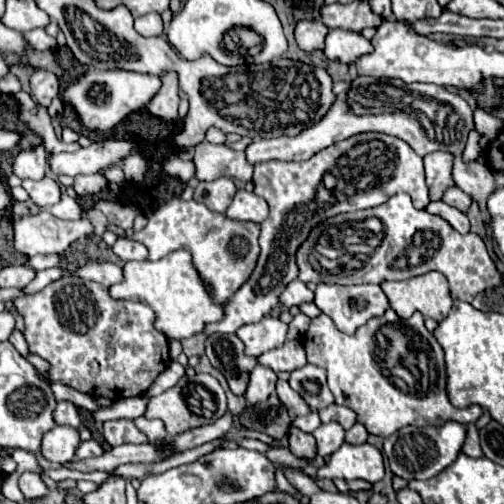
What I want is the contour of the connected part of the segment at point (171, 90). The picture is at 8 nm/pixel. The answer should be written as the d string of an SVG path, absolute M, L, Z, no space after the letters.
M166 73L162 77L162 87L156 93L156 97L148 103L148 111L164 121L176 121L178 119L178 79L176 73Z

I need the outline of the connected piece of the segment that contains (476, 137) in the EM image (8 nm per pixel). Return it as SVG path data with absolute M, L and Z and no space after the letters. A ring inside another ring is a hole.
M475 129L468 134L466 147L461 155L464 162L475 161L478 158L482 150L479 145L480 138L481 135Z

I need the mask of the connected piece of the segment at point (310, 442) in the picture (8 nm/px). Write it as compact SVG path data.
M290 427L288 433L290 433L290 437L288 437L290 451L296 457L300 457L300 459L314 459L316 457L316 439L312 439L312 435L302 433L294 427Z

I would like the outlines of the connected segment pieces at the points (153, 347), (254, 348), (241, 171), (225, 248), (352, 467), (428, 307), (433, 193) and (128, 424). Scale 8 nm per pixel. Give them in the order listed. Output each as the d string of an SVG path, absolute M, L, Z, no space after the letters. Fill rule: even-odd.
M66 275L34 295L14 299L14 309L24 319L30 353L50 363L50 381L60 381L82 393L94 393L96 397L108 397L112 401L142 395L170 363L166 335L160 335L160 331L152 327L152 319L156 319L154 311L144 303L112 299L100 283Z
M266 315L262 321L244 325L236 331L236 335L246 345L246 353L252 357L282 347L282 343L286 341L286 333L288 333L288 325L272 315Z
M208 141L196 147L194 177L198 181L214 181L218 177L236 177L240 181L252 179L252 165L246 163L244 151L232 151L224 145L212 145Z
M174 197L154 209L148 215L146 227L138 233L132 233L132 239L148 247L150 261L158 261L176 249L190 251L194 257L194 267L214 289L214 301L224 303L254 271L260 253L258 233L260 227L252 221L232 221L226 215L212 213L202 203L182 201Z
M344 443L332 457L330 463L317 469L317 478L364 479L376 483L384 477L382 453L370 445Z
M430 271L406 281L386 281L382 283L382 289L388 295L390 307L396 311L396 315L400 315L400 319L408 319L414 311L420 311L424 317L440 321L456 303L456 299L450 295L446 277L438 271Z
M430 153L424 157L424 169L426 169L426 185L430 191L430 201L442 201L444 191L448 187L454 187L452 179L452 159L450 153Z
M118 419L104 423L104 437L106 441L116 447L124 443L144 443L146 435L134 425L132 419Z

